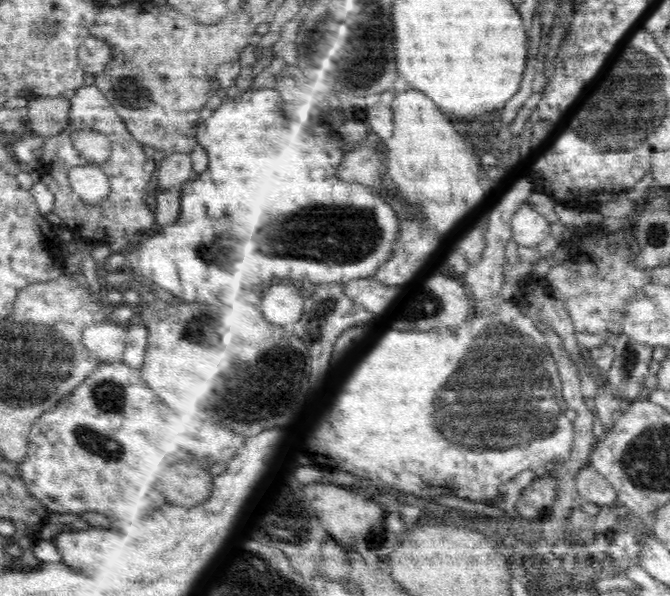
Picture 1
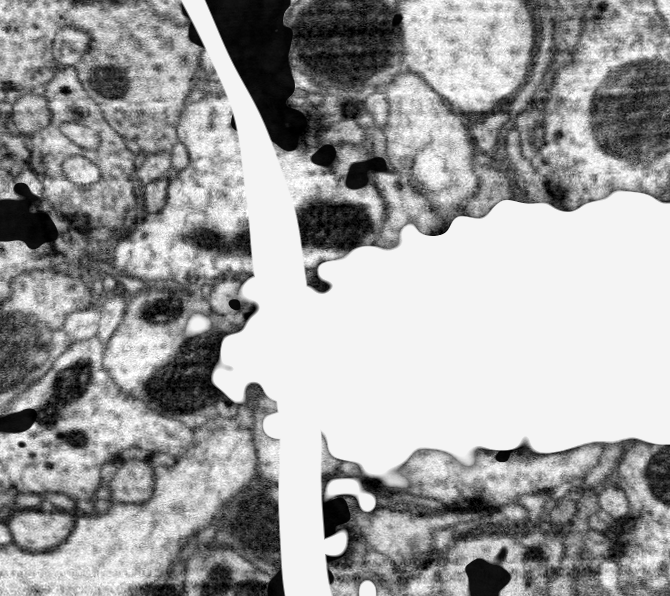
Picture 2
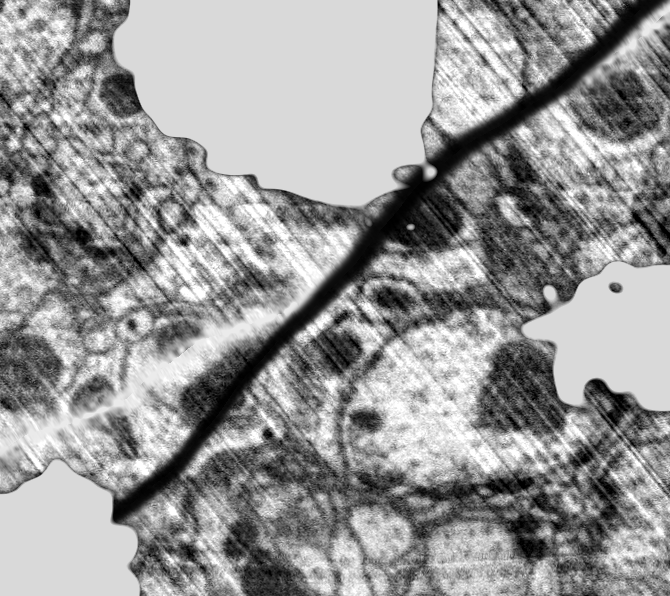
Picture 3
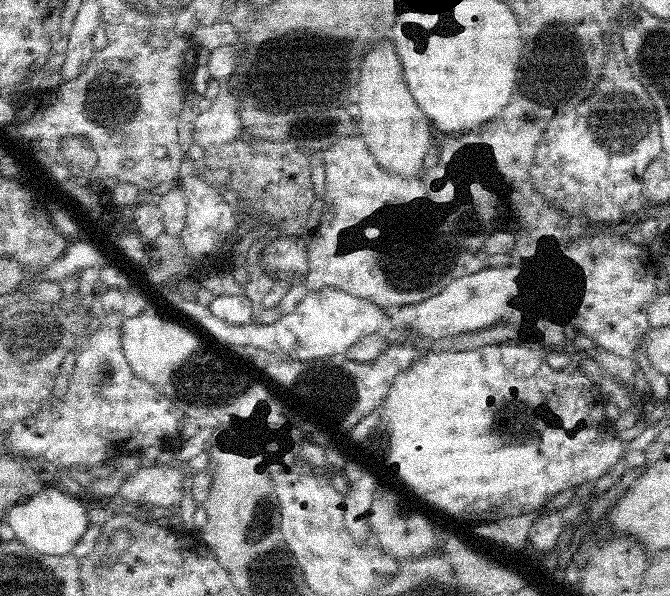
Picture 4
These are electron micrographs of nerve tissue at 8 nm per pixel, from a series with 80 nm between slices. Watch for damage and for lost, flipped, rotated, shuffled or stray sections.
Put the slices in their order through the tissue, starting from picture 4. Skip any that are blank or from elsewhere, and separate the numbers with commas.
4, 3, 2, 1

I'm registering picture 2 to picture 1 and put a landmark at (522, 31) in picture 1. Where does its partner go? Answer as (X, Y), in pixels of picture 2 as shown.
(526, 23)

